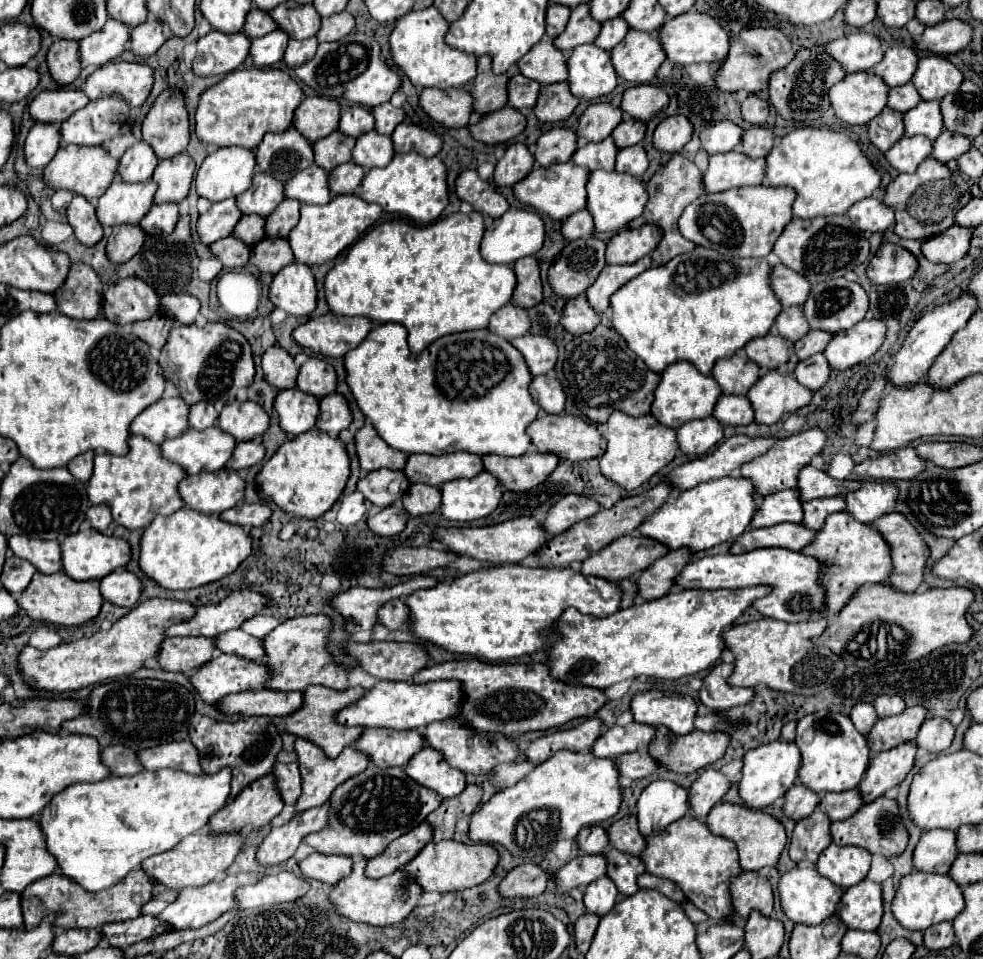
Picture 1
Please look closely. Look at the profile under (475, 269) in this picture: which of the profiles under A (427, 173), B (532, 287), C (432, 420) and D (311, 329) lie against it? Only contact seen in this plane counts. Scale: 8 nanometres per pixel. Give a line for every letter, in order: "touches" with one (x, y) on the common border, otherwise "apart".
A: touches (420, 224)
B: touches (515, 284)
C: touches (432, 341)
D: touches (354, 315)

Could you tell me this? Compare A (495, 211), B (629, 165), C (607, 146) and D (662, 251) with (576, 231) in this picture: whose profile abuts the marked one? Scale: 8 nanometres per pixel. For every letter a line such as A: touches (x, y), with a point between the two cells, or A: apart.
A: apart
B: apart
C: apart
D: apart

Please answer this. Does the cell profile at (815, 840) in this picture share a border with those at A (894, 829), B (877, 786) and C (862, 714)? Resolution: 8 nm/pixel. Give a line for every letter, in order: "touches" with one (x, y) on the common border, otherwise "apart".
A: touches (830, 832)
B: apart
C: apart

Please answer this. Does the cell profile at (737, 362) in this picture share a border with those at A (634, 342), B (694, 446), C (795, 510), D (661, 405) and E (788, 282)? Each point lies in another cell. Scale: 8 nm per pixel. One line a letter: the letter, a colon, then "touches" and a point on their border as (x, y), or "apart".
A: touches (724, 357)
B: apart
C: apart
D: touches (717, 383)
E: apart

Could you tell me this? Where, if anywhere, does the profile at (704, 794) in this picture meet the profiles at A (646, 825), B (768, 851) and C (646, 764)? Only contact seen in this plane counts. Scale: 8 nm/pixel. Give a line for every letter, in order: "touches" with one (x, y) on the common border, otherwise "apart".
A: touches (688, 800)
B: touches (712, 807)
C: apart

